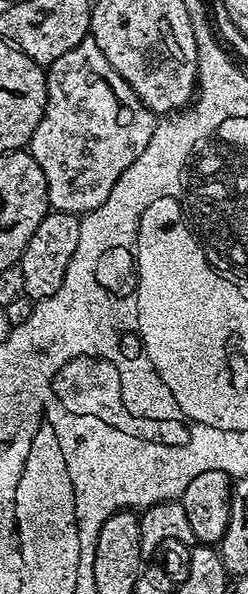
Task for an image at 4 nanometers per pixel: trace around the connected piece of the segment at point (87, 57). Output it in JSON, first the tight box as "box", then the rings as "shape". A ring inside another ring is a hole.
{"box":[30,38,158,214],"shape":[[[85,38],[82,42],[78,42],[78,46],[74,46],[74,50],[66,50],[66,54],[62,54],[62,58],[58,58],[50,65],[46,75],[48,78],[48,107],[44,117],[40,119],[40,124],[34,130],[30,141],[30,151],[32,157],[38,162],[38,166],[42,166],[48,179],[48,203],[51,211],[87,214],[98,206],[102,206],[106,202],[106,198],[110,198],[110,190],[114,190],[118,178],[122,178],[122,174],[126,174],[128,167],[146,150],[150,138],[156,132],[158,116],[142,103],[136,91],[124,81],[122,74],[118,74],[118,70],[114,70],[114,66],[110,66],[110,62],[106,62],[106,54],[102,54],[102,50],[98,48],[98,42],[94,39]]]}

